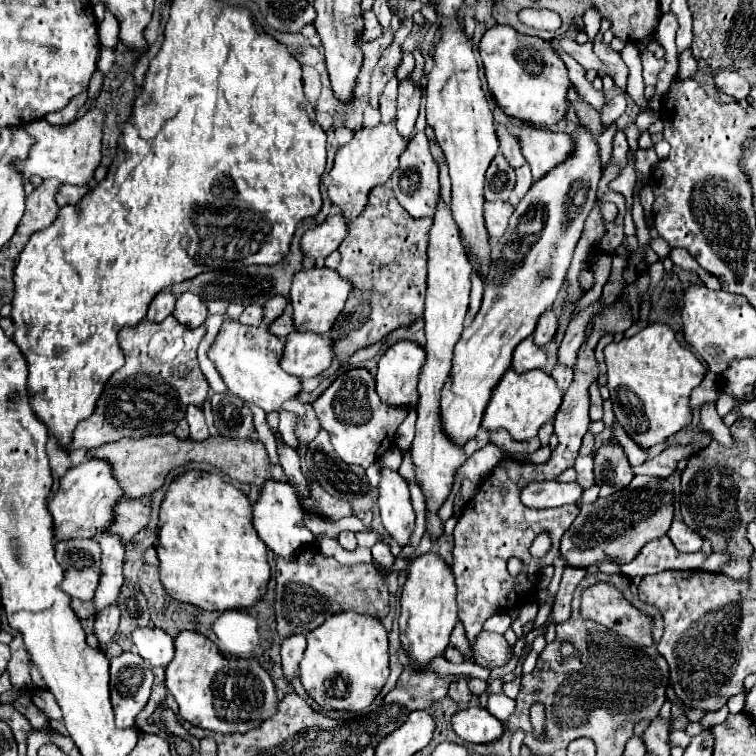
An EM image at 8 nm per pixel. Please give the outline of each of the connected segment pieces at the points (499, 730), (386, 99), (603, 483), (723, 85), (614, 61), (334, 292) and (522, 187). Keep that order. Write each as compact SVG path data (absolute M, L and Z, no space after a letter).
M466 708L452 716L454 732L470 744L490 744L502 738L504 724L486 708Z
M392 76L380 94L380 112L384 124L392 122L396 116L396 94L398 94L398 78Z
M604 442L600 450L594 454L594 476L596 484L600 486L600 496L606 498L624 486L634 478L630 472L628 456L624 454L620 444Z
M718 70L714 74L714 84L720 92L724 92L724 94L736 98L736 100L748 98L748 94L750 94L748 80L734 70Z
M600 32L596 34L596 38L592 40L592 44L594 44L596 56L602 60L602 70L598 70L598 76L600 76L600 78L602 78L602 76L610 76L618 88L626 88L628 68L626 68L624 60L620 58L620 54L614 52L614 50L610 48L610 44L606 44L606 42L602 40L602 34L600 34Z
M304 268L300 270L296 276L294 276L294 282L292 282L292 288L290 288L290 302L292 302L292 308L294 308L294 326L298 332L316 332L316 334L326 334L338 314L342 312L344 308L344 302L350 294L352 286L350 286L350 280L348 278L342 278L336 270L332 268Z
M528 164L520 166L520 168L516 170L516 188L514 188L516 196L518 196L518 198L524 198L526 190L530 190L532 182L534 182L534 180L532 180L532 172L530 172L530 166L528 166Z

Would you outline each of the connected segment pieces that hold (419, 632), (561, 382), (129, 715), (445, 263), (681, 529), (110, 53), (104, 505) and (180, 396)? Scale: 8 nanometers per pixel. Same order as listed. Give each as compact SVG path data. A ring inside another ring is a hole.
M428 552L410 562L408 578L400 596L400 606L400 644L420 668L426 668L436 656L440 656L448 648L450 632L458 620L454 574L436 552Z
M560 362L552 368L552 378L558 382L558 388L560 390L566 390L568 386L570 386L570 382L572 382L572 368L568 368L568 366L562 366Z
M134 652L110 660L110 698L118 728L132 728L152 690L150 664Z
M440 200L434 224L430 228L430 244L428 244L428 292L424 310L426 364L422 368L418 384L418 394L420 394L420 404L416 410L418 422L416 422L416 438L410 448L416 484L420 486L426 500L426 532L430 534L432 540L438 540L438 536L442 536L444 532L444 524L438 516L438 510L452 492L456 470L468 460L462 446L454 444L448 438L448 434L444 434L440 418L440 390L446 378L450 376L454 346L464 332L464 318L468 312L468 296L470 296L470 272L472 264L464 254L458 226L452 218L450 208L446 208L444 202Z
M678 520L672 522L672 526L668 530L668 538L684 554L692 554L702 548L702 538L694 530L690 530L684 522L678 522Z
M102 48L100 58L98 58L98 70L102 74L108 74L114 66L114 48Z
M86 458L78 466L72 466L62 478L58 492L48 504L48 510L54 518L54 536L56 540L70 540L70 538L94 538L110 528L114 520L114 506L122 500L122 488L112 474L112 466L102 462L100 458ZM62 526L70 526L72 532L60 532Z
M168 316L162 322L142 320L136 328L122 328L118 342L126 362L108 380L96 412L76 426L74 440L68 450L94 450L122 438L168 434L184 418L190 404L202 408L210 386L198 366L196 350L204 334L204 326L188 328L176 322L174 316Z

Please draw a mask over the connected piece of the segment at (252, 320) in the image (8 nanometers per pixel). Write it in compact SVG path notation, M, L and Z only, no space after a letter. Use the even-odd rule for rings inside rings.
M254 304L246 306L240 316L240 322L246 326L260 326L262 324L262 308L254 306Z

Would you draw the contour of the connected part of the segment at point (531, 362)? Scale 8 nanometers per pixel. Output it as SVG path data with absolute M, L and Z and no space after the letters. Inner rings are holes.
M524 338L512 354L512 370L516 374L528 372L528 370L536 370L536 368L544 368L546 364L546 354L542 348L538 348L532 338Z

